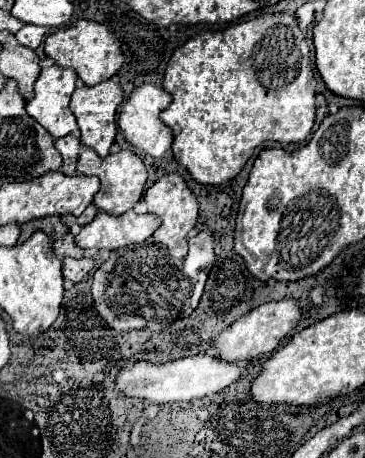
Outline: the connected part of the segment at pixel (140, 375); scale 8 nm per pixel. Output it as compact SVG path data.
M197 353L193 357L183 357L167 363L153 361L135 361L129 367L123 367L115 377L115 391L143 399L147 403L169 403L169 401L191 401L217 391L223 391L227 385L235 383L241 377L243 369L233 363L223 363L209 353Z

